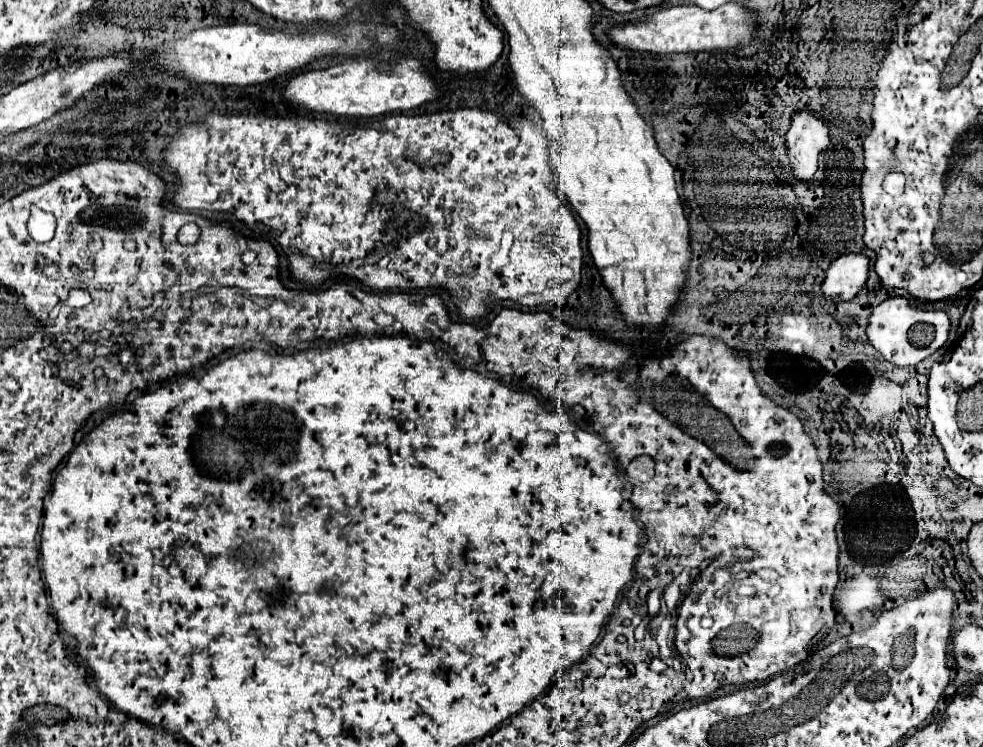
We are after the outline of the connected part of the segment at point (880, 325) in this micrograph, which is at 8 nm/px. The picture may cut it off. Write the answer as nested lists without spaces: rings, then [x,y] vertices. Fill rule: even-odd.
[[[892,297],[882,301],[868,317],[868,343],[882,355],[884,361],[890,361],[896,367],[912,367],[930,357],[934,351],[938,351],[946,339],[948,339],[948,329],[950,329],[950,319],[942,311],[922,311],[918,307],[912,307],[906,297]],[[918,331],[918,335],[932,335],[930,343],[926,347],[914,347],[910,343],[908,333]]]

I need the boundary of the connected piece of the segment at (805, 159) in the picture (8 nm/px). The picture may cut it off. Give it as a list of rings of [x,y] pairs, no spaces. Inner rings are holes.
[[[796,113],[786,133],[790,169],[796,181],[810,181],[818,169],[818,155],[830,143],[828,125],[810,115]]]

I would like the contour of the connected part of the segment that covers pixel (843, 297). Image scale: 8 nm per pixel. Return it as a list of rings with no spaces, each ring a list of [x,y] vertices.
[[[848,253],[830,263],[826,279],[822,281],[822,293],[828,301],[850,301],[868,279],[868,257],[860,253]]]

